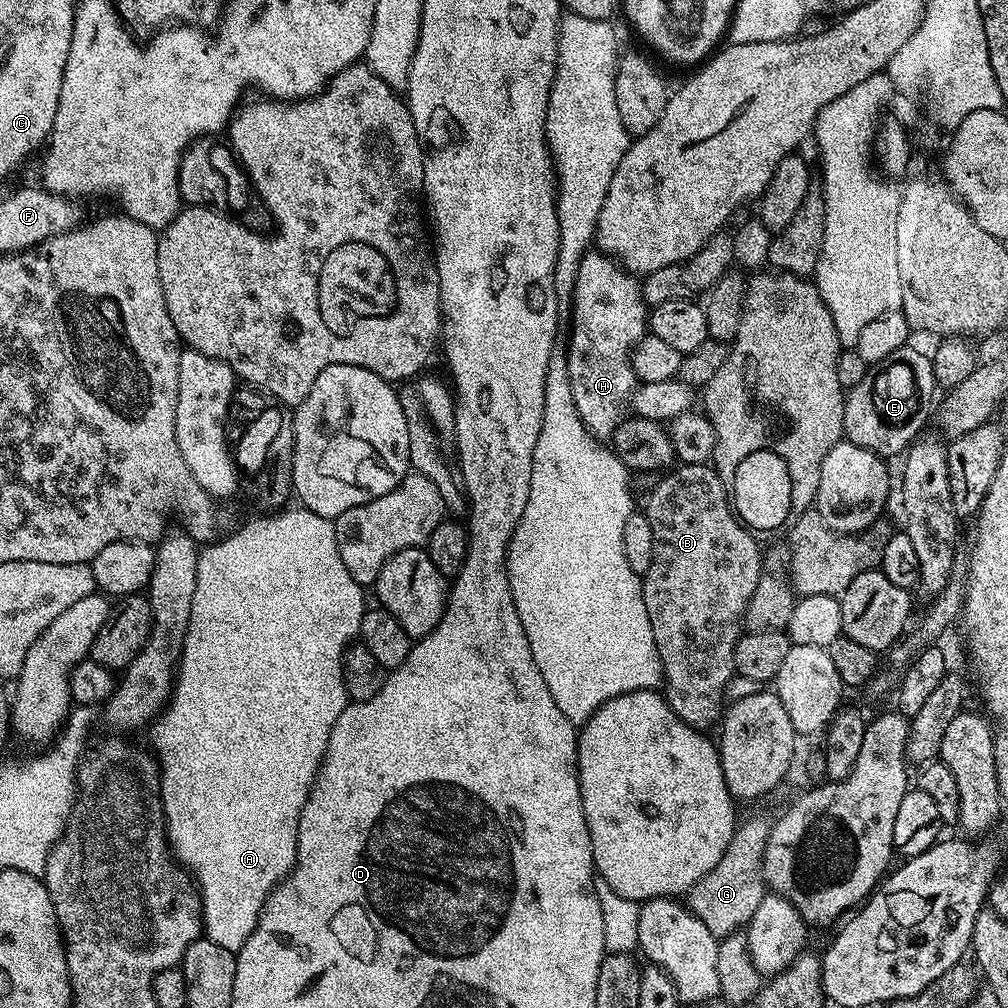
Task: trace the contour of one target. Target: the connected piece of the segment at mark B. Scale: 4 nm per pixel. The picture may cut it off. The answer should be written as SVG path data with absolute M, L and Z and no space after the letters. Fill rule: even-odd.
M711 463L680 464L657 480L660 481L653 486L646 507L654 530L654 562L650 562L650 570L642 577L642 583L646 614L650 614L650 630L654 630L654 642L664 671L662 695L682 722L691 728L708 730L721 719L728 683L736 675L734 646L742 635L746 606L760 584L762 548L756 545L757 537L732 511L722 478Z

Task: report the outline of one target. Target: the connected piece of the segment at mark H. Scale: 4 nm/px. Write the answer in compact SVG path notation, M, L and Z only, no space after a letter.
M589 250L584 255L582 262L578 266L578 278L574 282L574 290L572 291L572 318L570 327L572 333L568 336L566 347L568 349L568 369L570 370L570 387L574 389L574 406L578 406L578 414L582 418L582 422L588 428L588 431L596 437L597 440L607 441L616 432L616 427L619 426L626 419L630 412L630 401L632 393L638 387L636 378L636 369L634 367L634 349L639 345L640 341L644 339L646 333L649 331L648 317L650 315L649 305L644 303L644 294L642 291L642 284L633 273L629 272L627 268L620 265L618 260L612 259L599 250Z

